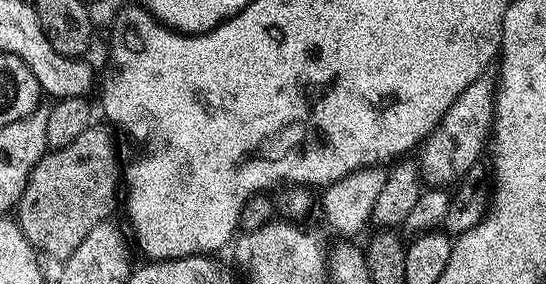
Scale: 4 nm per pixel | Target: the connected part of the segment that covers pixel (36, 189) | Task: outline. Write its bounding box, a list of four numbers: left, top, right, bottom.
[16,124,122,260]

